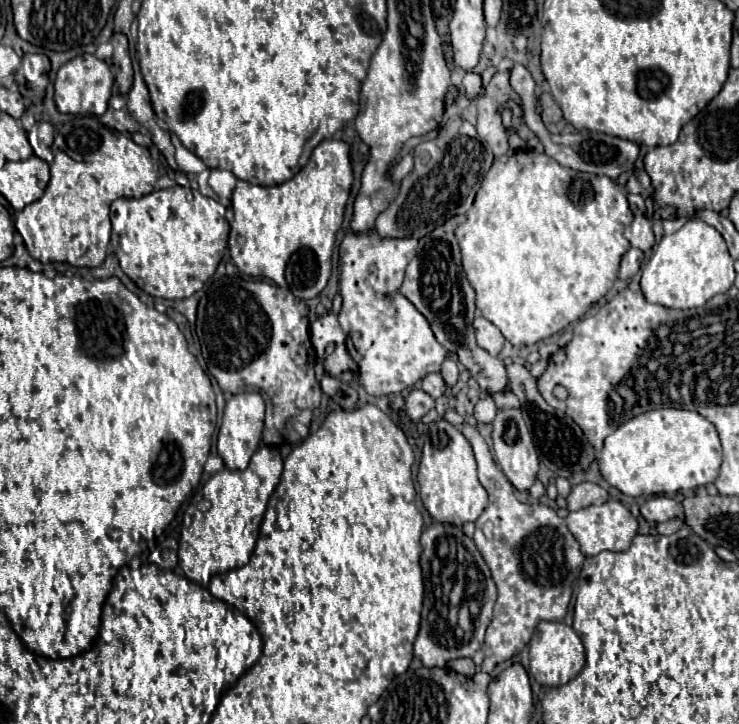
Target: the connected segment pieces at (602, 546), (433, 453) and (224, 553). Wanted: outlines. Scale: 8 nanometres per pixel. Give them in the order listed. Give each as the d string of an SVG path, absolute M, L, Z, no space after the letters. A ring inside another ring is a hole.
M608 501L604 505L590 505L586 509L574 511L566 517L570 533L580 543L580 551L586 557L598 555L600 551L626 551L638 531L636 517L630 515L630 511L620 501Z
M438 419L430 423L428 437L422 447L422 459L418 467L418 485L424 507L436 521L462 525L476 521L488 505L488 493L478 481L476 461L466 437L448 421Z
M262 445L252 455L250 465L244 471L222 469L216 475L212 475L192 497L184 513L184 527L178 549L180 567L190 581L206 587L210 583L210 575L232 571L248 563L256 543L256 531L262 523L268 499L276 489L276 483L280 483L282 469L284 459L280 455L280 449ZM200 499L210 501L208 511L198 509Z

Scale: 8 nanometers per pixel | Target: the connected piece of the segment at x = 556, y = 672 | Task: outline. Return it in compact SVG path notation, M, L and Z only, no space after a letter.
M542 621L530 641L530 673L540 685L564 685L570 679L574 679L584 663L586 663L586 653L580 637L572 627L568 627L562 621Z

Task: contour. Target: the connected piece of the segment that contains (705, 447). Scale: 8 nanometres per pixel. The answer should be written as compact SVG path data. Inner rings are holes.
M654 409L622 423L606 437L598 460L602 477L624 495L674 495L712 483L722 463L722 445L714 425L686 409Z

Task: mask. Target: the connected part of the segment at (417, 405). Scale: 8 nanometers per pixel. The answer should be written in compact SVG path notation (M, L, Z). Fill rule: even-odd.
M420 389L410 391L410 395L406 397L406 415L408 415L414 423L418 423L420 417L426 415L432 407L434 407L434 399L432 399L428 393L420 391Z

